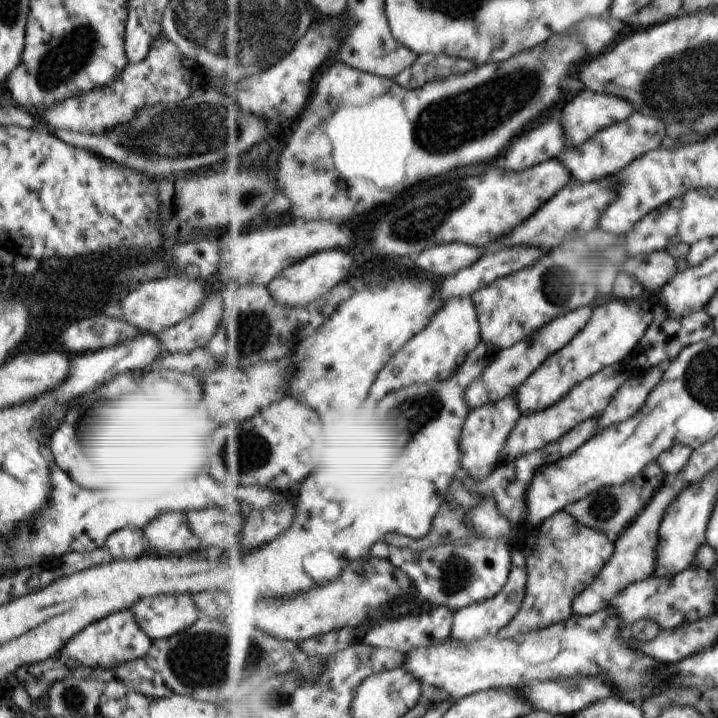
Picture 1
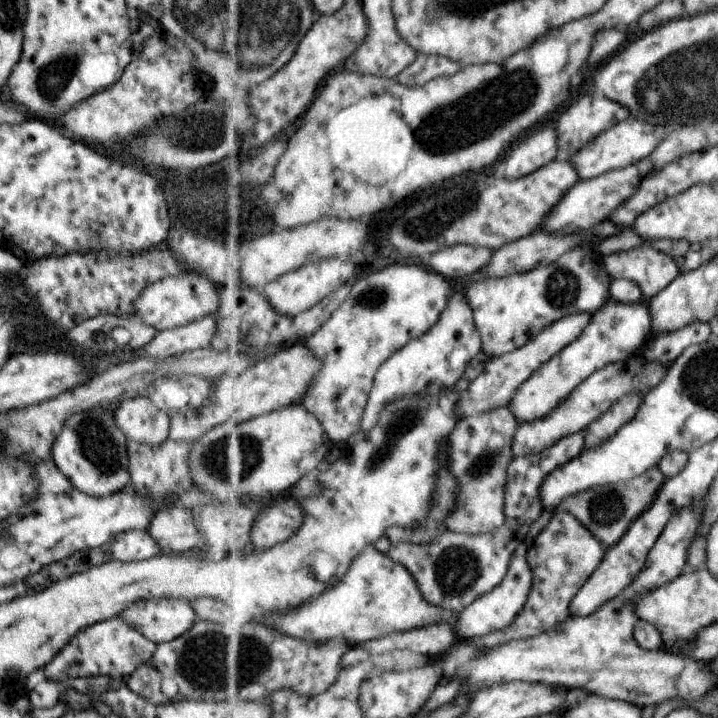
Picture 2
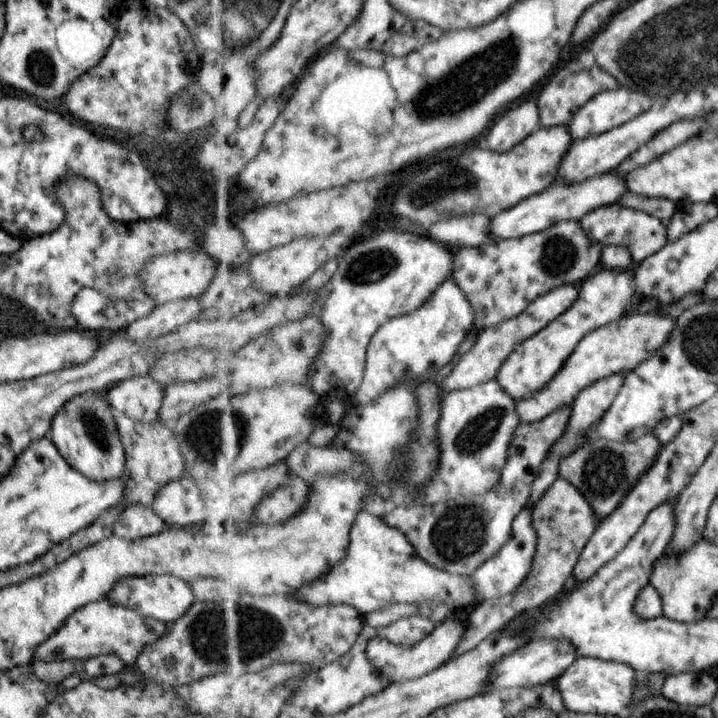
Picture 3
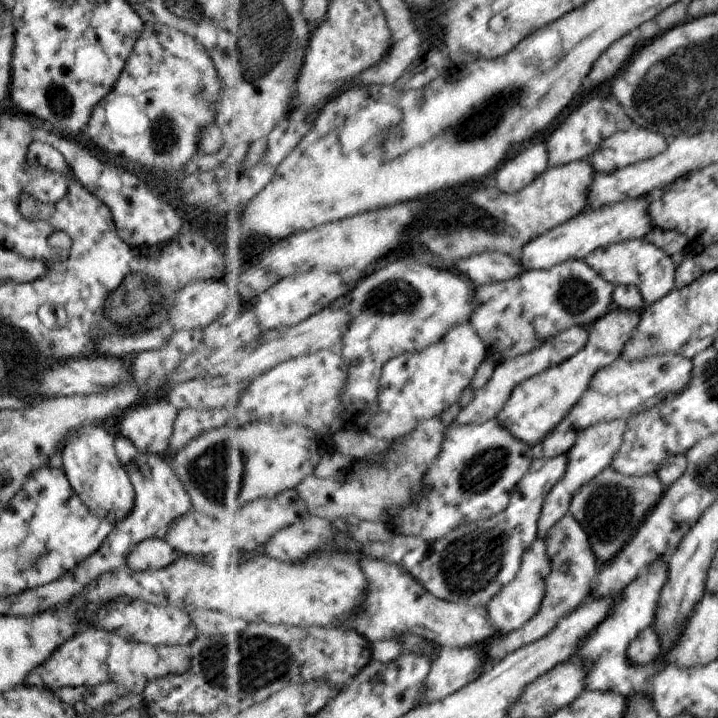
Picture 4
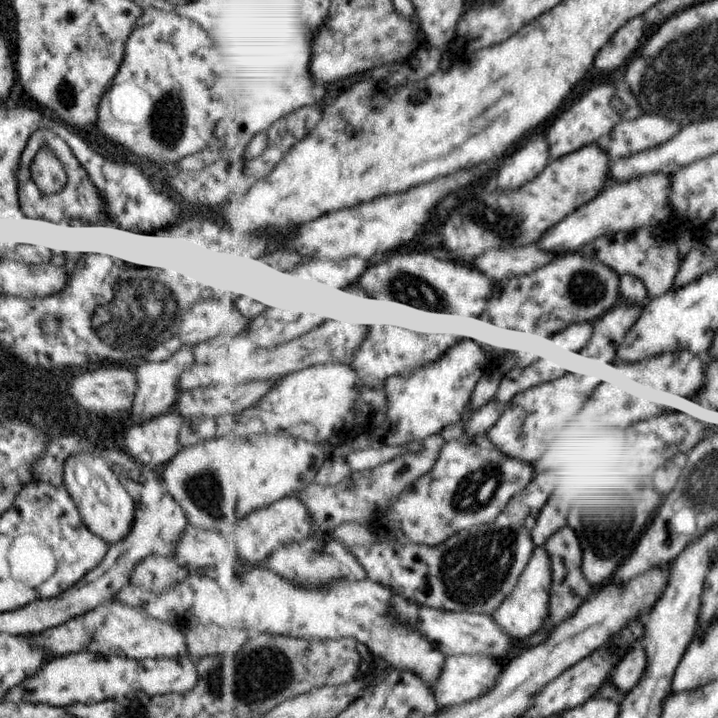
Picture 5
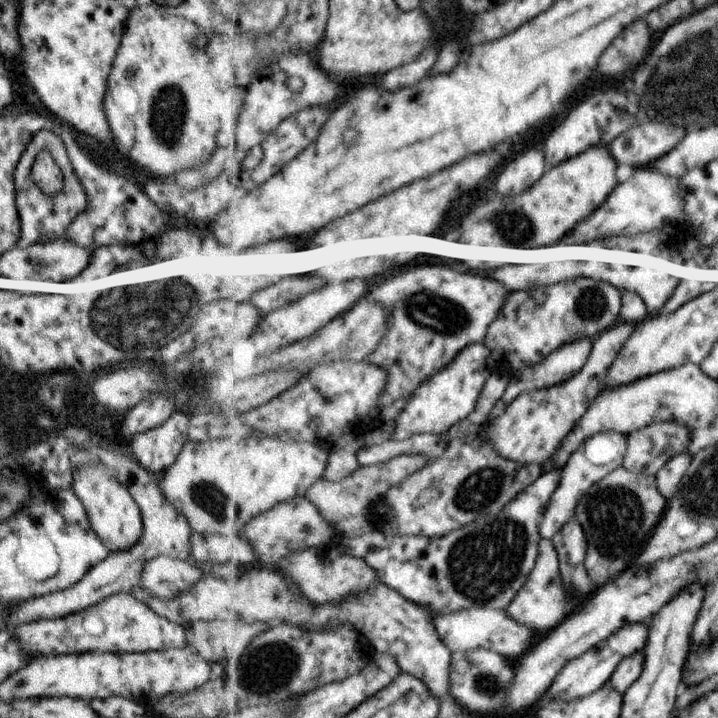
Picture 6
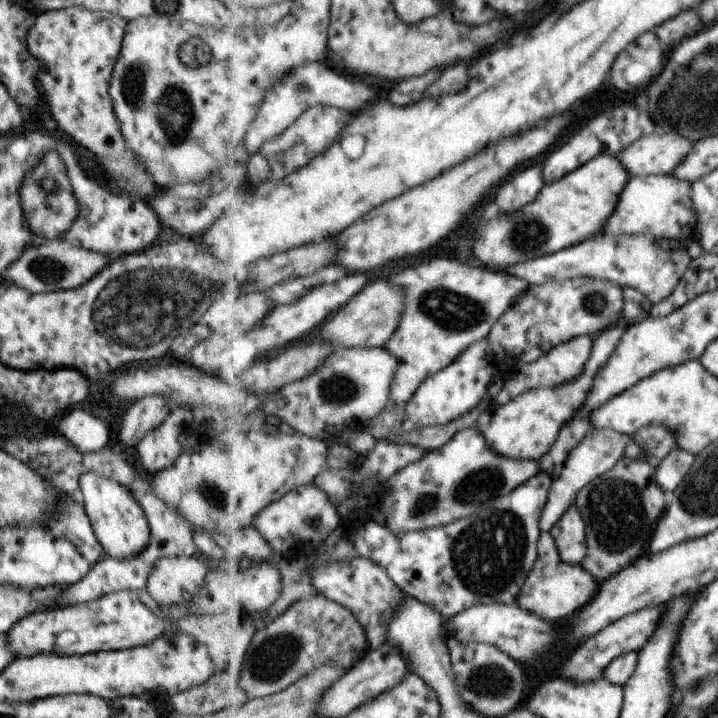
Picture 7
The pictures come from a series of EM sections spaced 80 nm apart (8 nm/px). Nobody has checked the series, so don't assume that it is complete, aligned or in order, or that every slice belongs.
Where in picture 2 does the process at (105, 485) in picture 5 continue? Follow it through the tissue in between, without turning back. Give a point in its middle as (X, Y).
(91, 453)

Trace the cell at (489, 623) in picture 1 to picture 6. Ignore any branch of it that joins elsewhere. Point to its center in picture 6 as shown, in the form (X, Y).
(545, 601)

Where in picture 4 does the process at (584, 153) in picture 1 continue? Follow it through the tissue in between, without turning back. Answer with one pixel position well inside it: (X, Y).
(630, 148)

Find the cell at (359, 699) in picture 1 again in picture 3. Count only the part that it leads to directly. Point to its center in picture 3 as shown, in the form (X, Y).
(399, 663)

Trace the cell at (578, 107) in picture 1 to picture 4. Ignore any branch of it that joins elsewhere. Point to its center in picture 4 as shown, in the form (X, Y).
(577, 139)

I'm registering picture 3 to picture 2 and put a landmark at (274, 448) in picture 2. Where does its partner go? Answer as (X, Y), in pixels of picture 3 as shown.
(268, 419)

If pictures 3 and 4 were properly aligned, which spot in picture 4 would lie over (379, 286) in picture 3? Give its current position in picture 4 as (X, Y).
(388, 317)

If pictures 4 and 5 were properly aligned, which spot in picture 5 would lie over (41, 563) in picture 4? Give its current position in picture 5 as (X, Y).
(38, 575)

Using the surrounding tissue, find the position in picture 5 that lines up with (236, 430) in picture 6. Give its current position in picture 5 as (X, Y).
(234, 430)

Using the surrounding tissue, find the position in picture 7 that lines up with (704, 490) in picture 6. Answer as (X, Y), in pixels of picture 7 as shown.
(704, 483)

